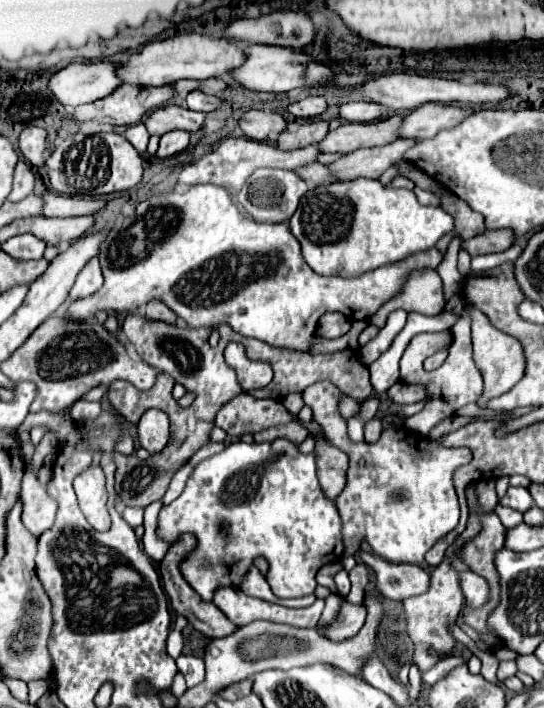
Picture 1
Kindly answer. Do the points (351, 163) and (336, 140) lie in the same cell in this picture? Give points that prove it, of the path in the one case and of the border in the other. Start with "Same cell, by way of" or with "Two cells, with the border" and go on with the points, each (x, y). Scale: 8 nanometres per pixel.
Two cells, with the border (341, 155), (352, 153), (357, 149), (382, 147), (383, 145), (390, 145), (400, 138)

